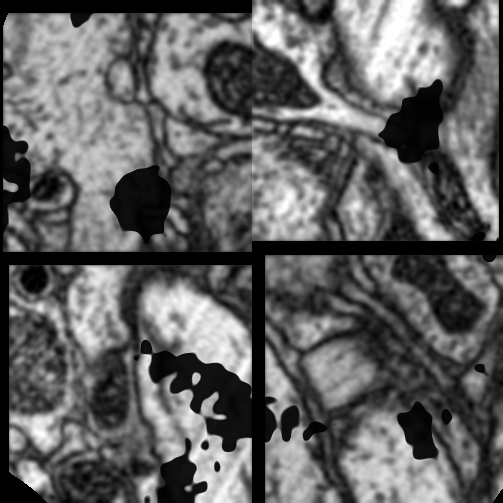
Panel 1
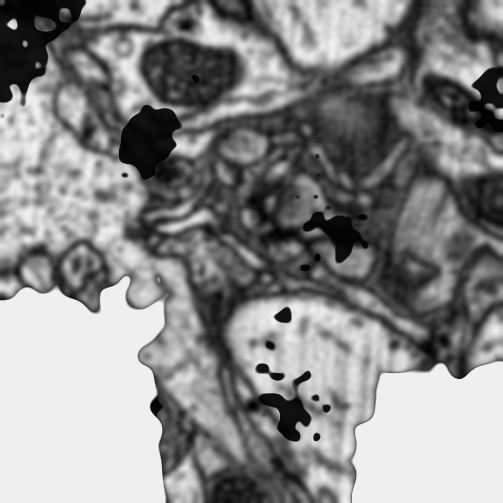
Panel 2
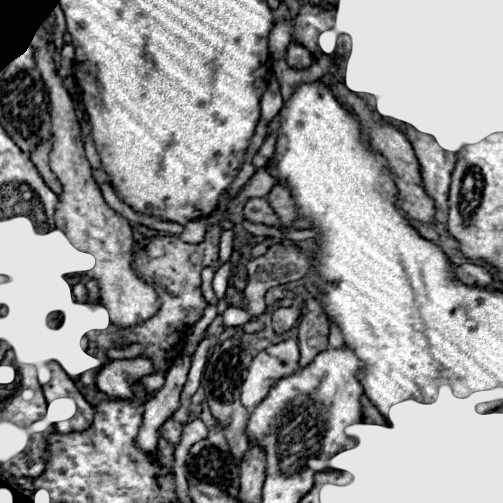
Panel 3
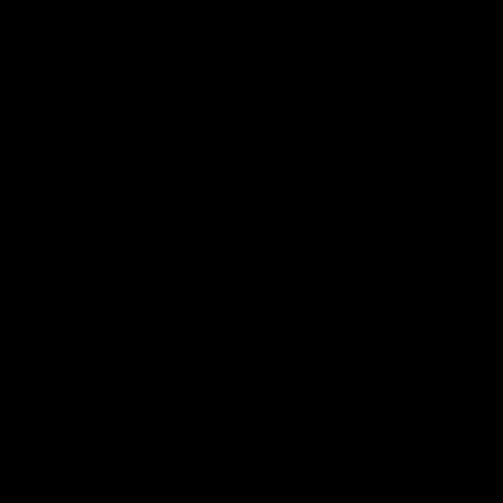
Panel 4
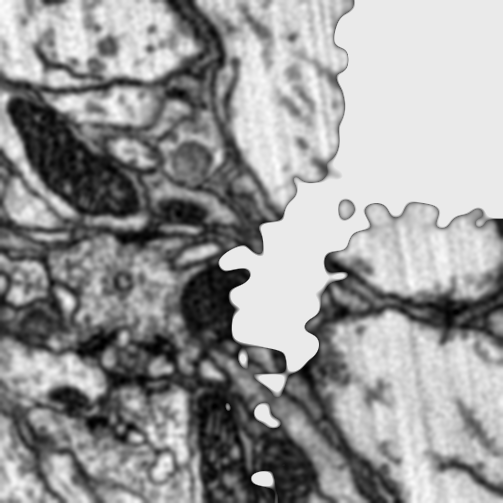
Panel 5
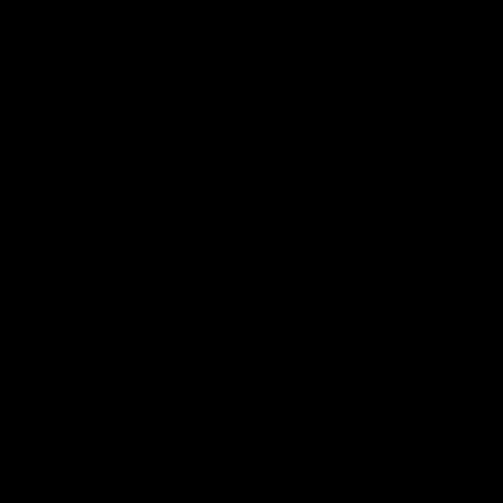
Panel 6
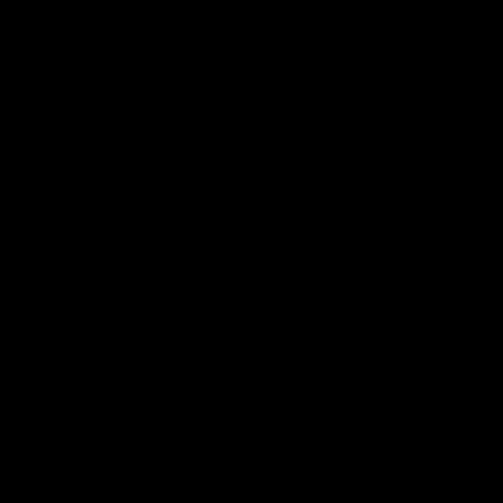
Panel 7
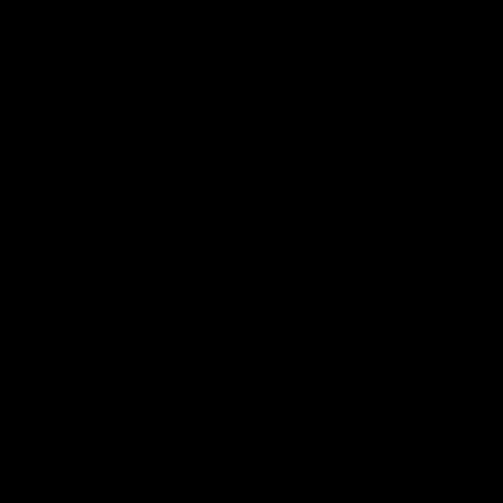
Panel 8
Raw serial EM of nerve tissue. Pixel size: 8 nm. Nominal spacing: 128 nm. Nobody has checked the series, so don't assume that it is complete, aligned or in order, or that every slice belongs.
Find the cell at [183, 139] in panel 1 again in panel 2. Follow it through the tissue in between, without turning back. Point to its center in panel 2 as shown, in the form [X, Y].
[191, 146]

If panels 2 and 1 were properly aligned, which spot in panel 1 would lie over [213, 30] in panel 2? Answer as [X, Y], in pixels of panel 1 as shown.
[282, 40]

